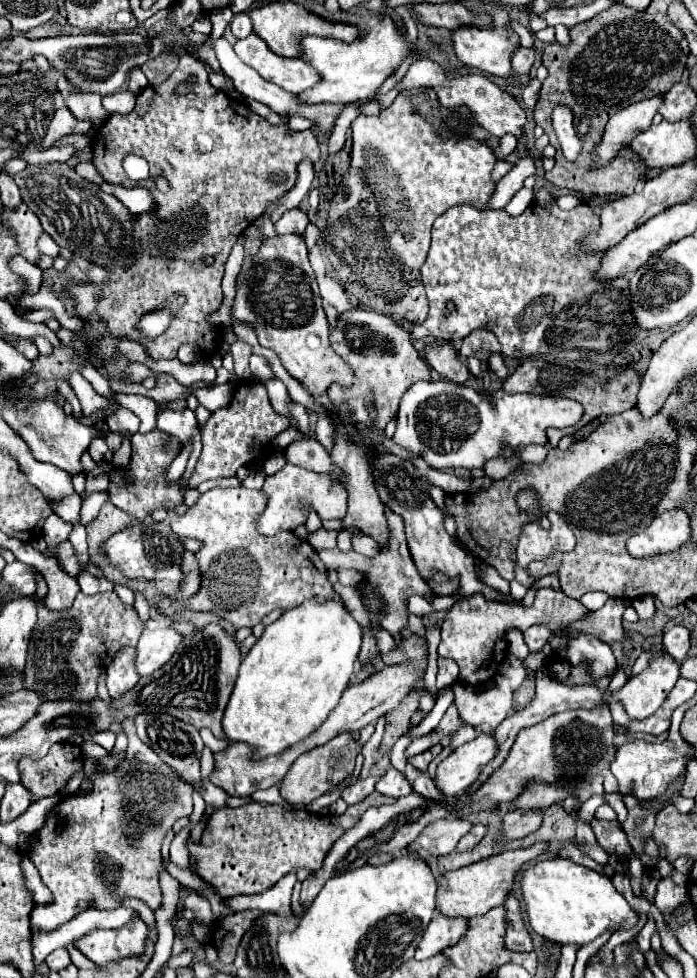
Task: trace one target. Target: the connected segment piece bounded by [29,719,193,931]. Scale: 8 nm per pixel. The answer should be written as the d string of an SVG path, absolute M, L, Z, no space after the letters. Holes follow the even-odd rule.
M125 719L121 724L122 730L129 738L127 757L113 773L93 775L93 791L89 795L71 795L63 799L53 813L49 813L41 831L31 835L29 857L35 863L41 881L53 893L53 903L49 905L35 905L31 913L31 925L39 931L51 931L59 925L71 921L77 913L85 911L89 905L97 909L115 909L119 907L121 897L139 897L151 909L161 907L161 887L159 887L159 873L161 873L161 841L165 833L173 827L179 817L189 817L193 811L191 795L193 787L185 781L179 781L163 761L159 761L157 753L151 751L137 735L133 719ZM65 811L65 829L59 813Z

